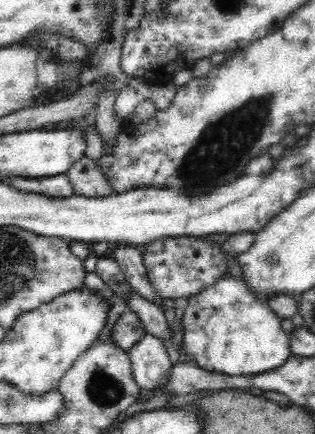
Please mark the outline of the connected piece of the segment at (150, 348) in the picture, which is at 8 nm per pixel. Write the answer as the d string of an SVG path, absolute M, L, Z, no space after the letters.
M145 333L128 351L135 384L143 390L155 390L172 369L163 340Z

